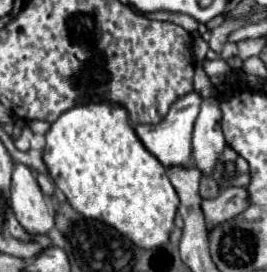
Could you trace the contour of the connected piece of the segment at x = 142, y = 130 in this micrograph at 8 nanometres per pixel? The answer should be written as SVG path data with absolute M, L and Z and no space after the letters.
M190 91L188 95L184 95L182 99L178 99L166 119L158 125L134 125L134 131L138 135L138 139L144 143L144 147L164 165L164 167L170 167L170 165L190 165L190 155L192 155L192 127L194 127L194 121L198 117L198 111L200 111L200 103L202 103L202 95L198 91Z

